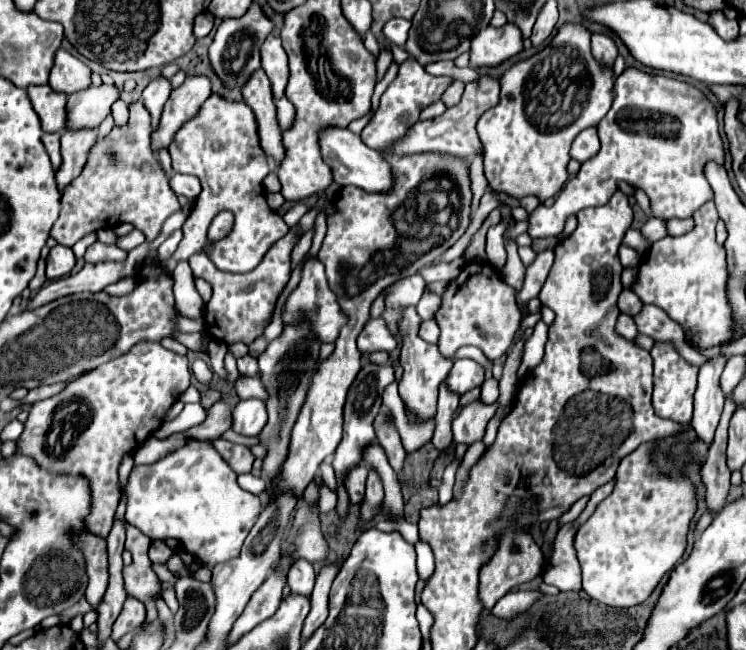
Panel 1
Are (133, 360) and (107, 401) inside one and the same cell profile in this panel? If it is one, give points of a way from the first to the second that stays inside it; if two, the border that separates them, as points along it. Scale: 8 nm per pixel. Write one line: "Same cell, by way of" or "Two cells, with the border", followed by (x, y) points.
Same cell, by way of (141, 375), (110, 405)

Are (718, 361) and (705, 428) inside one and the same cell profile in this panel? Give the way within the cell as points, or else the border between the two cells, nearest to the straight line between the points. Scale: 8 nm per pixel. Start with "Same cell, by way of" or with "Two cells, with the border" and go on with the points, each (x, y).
Same cell, by way of (716, 375), (709, 415)

